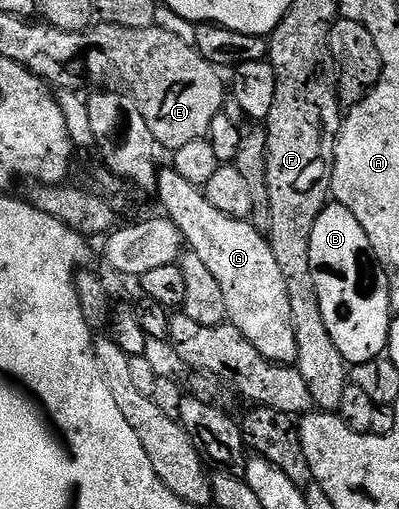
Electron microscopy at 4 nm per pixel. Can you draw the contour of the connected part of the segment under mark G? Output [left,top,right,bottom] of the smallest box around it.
[156,169,298,365]

